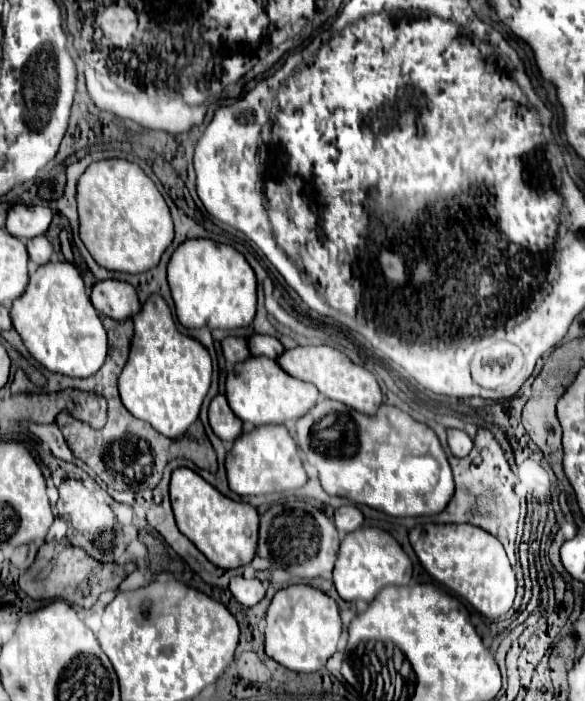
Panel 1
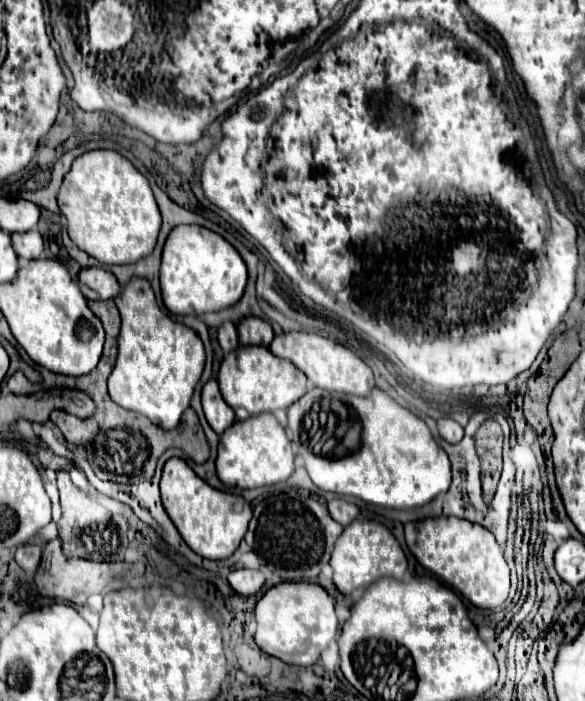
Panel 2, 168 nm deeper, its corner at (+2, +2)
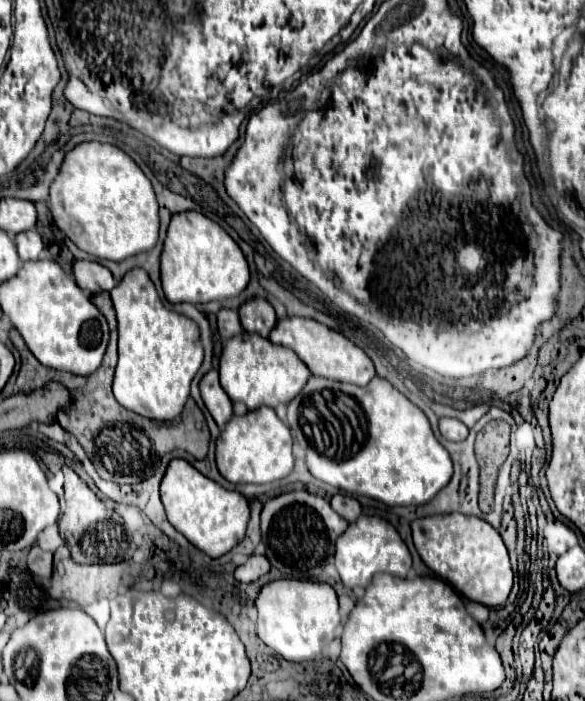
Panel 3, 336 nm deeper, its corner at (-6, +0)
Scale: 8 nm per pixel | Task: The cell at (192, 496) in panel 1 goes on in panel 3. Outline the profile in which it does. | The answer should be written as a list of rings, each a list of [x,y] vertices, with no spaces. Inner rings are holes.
[[[172,459],[160,483],[160,499],[166,509],[168,521],[180,531],[192,545],[210,557],[228,553],[246,533],[250,519],[248,501],[238,491],[228,491],[216,481],[204,477],[184,459]]]

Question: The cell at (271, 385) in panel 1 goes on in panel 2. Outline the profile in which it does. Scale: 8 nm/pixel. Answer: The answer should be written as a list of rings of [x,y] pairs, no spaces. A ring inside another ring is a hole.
[[[260,345],[238,347],[236,353],[226,355],[218,371],[218,383],[224,401],[232,409],[244,407],[250,415],[288,409],[308,391],[306,377],[304,373],[300,373],[300,369],[296,369],[290,361],[280,361],[280,357],[272,355],[268,349]]]

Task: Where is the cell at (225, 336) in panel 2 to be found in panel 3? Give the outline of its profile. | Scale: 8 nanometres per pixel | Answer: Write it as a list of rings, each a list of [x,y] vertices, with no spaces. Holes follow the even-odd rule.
[[[220,309],[216,317],[218,317],[218,333],[220,333],[222,341],[230,339],[232,335],[242,333],[242,325],[240,325],[236,309]]]

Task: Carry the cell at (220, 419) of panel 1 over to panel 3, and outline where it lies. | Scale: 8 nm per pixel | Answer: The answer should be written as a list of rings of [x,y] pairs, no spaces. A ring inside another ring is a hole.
[[[210,369],[202,381],[200,381],[200,393],[202,393],[202,401],[206,405],[206,409],[210,411],[210,415],[214,417],[216,425],[220,429],[224,429],[224,423],[232,417],[232,401],[226,395],[226,391],[220,387],[218,381],[218,371]]]

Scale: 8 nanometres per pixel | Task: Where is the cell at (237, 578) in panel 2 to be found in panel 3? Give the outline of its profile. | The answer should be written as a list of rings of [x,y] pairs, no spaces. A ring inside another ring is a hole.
[[[252,553],[252,555],[248,557],[246,563],[242,563],[242,565],[236,567],[234,577],[236,577],[240,583],[252,583],[252,581],[256,581],[258,577],[266,575],[268,571],[270,571],[270,563],[268,563],[268,559],[266,559],[264,555],[256,555],[256,553]]]

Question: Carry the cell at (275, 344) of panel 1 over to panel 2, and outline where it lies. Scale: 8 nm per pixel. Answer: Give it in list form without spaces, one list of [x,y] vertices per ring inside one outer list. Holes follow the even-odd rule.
[[[246,317],[238,325],[238,337],[242,345],[264,345],[268,347],[274,339],[274,331],[270,323],[258,319],[258,317]]]

